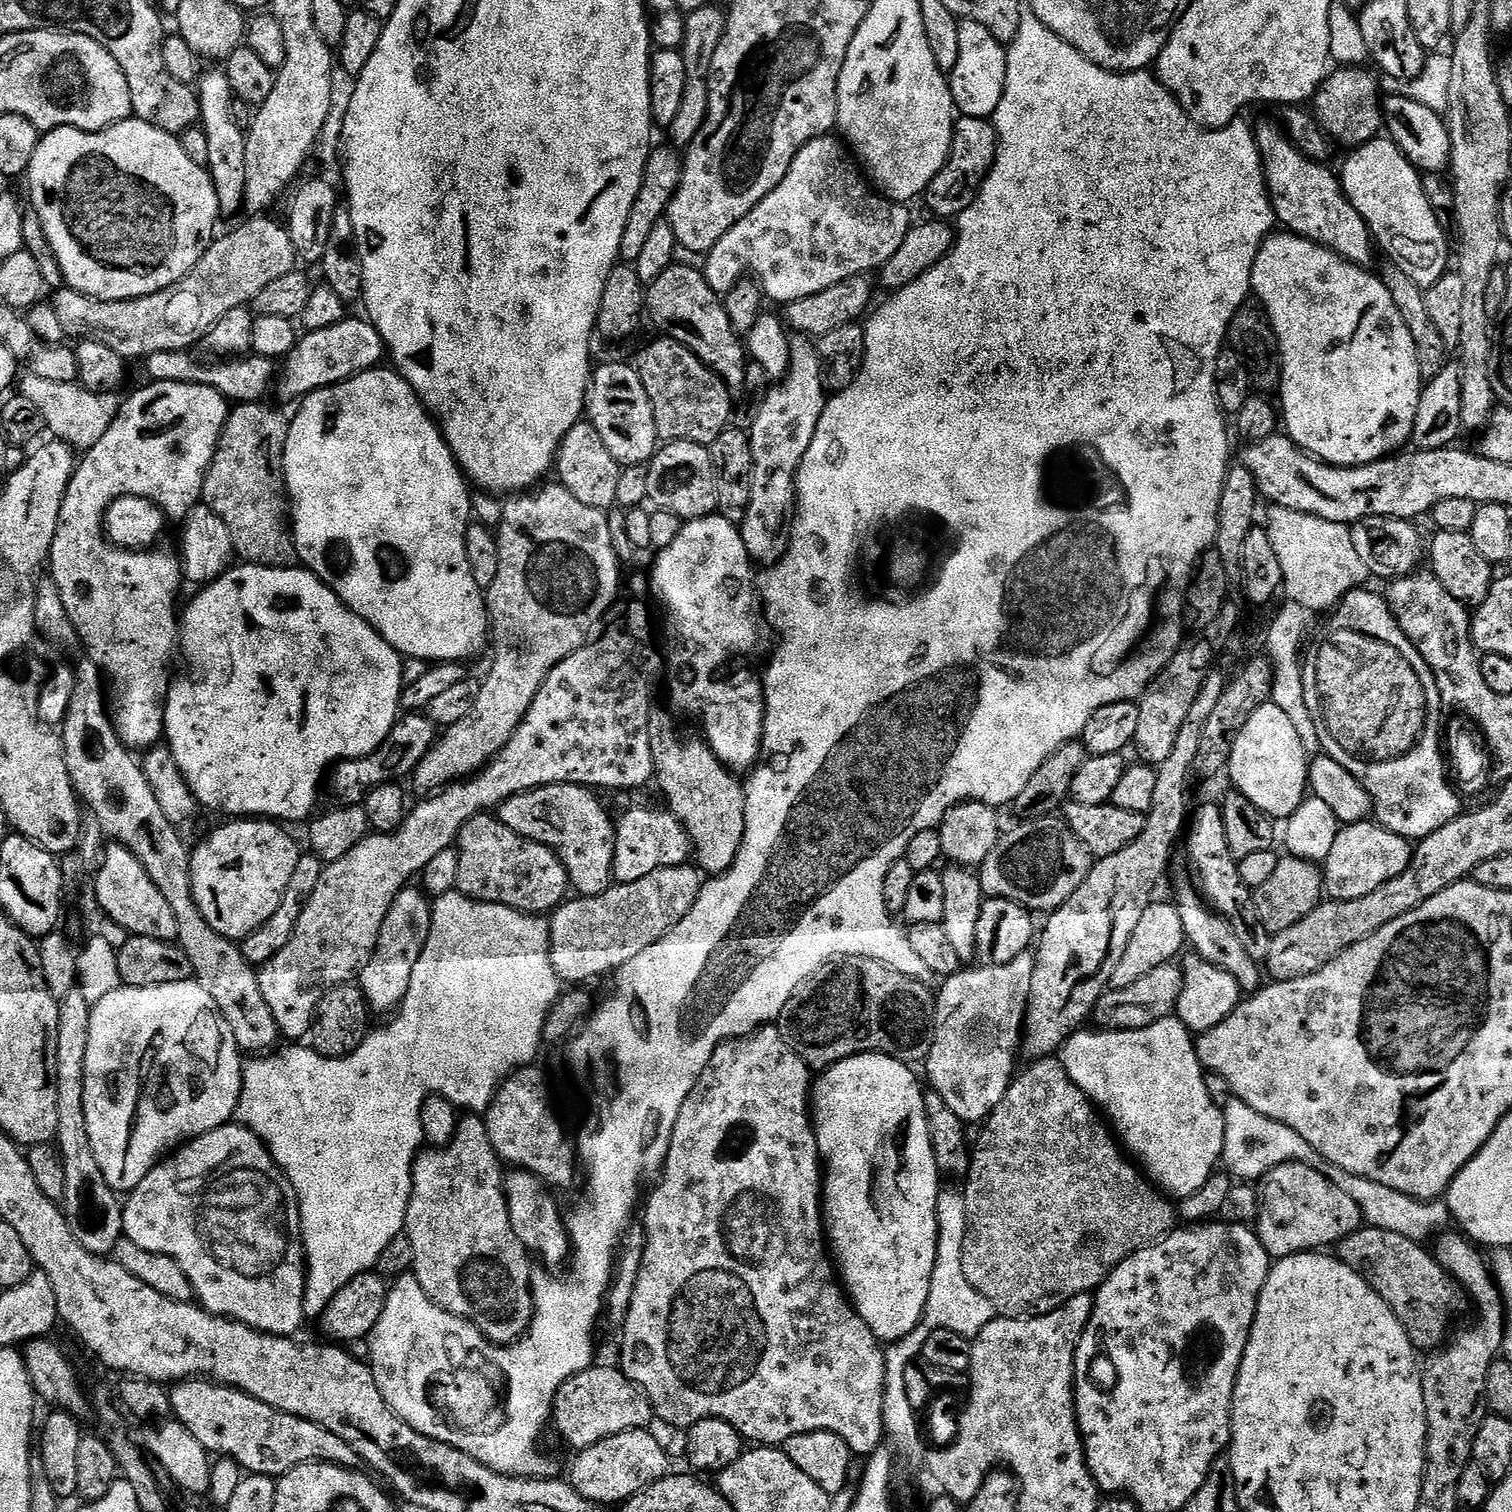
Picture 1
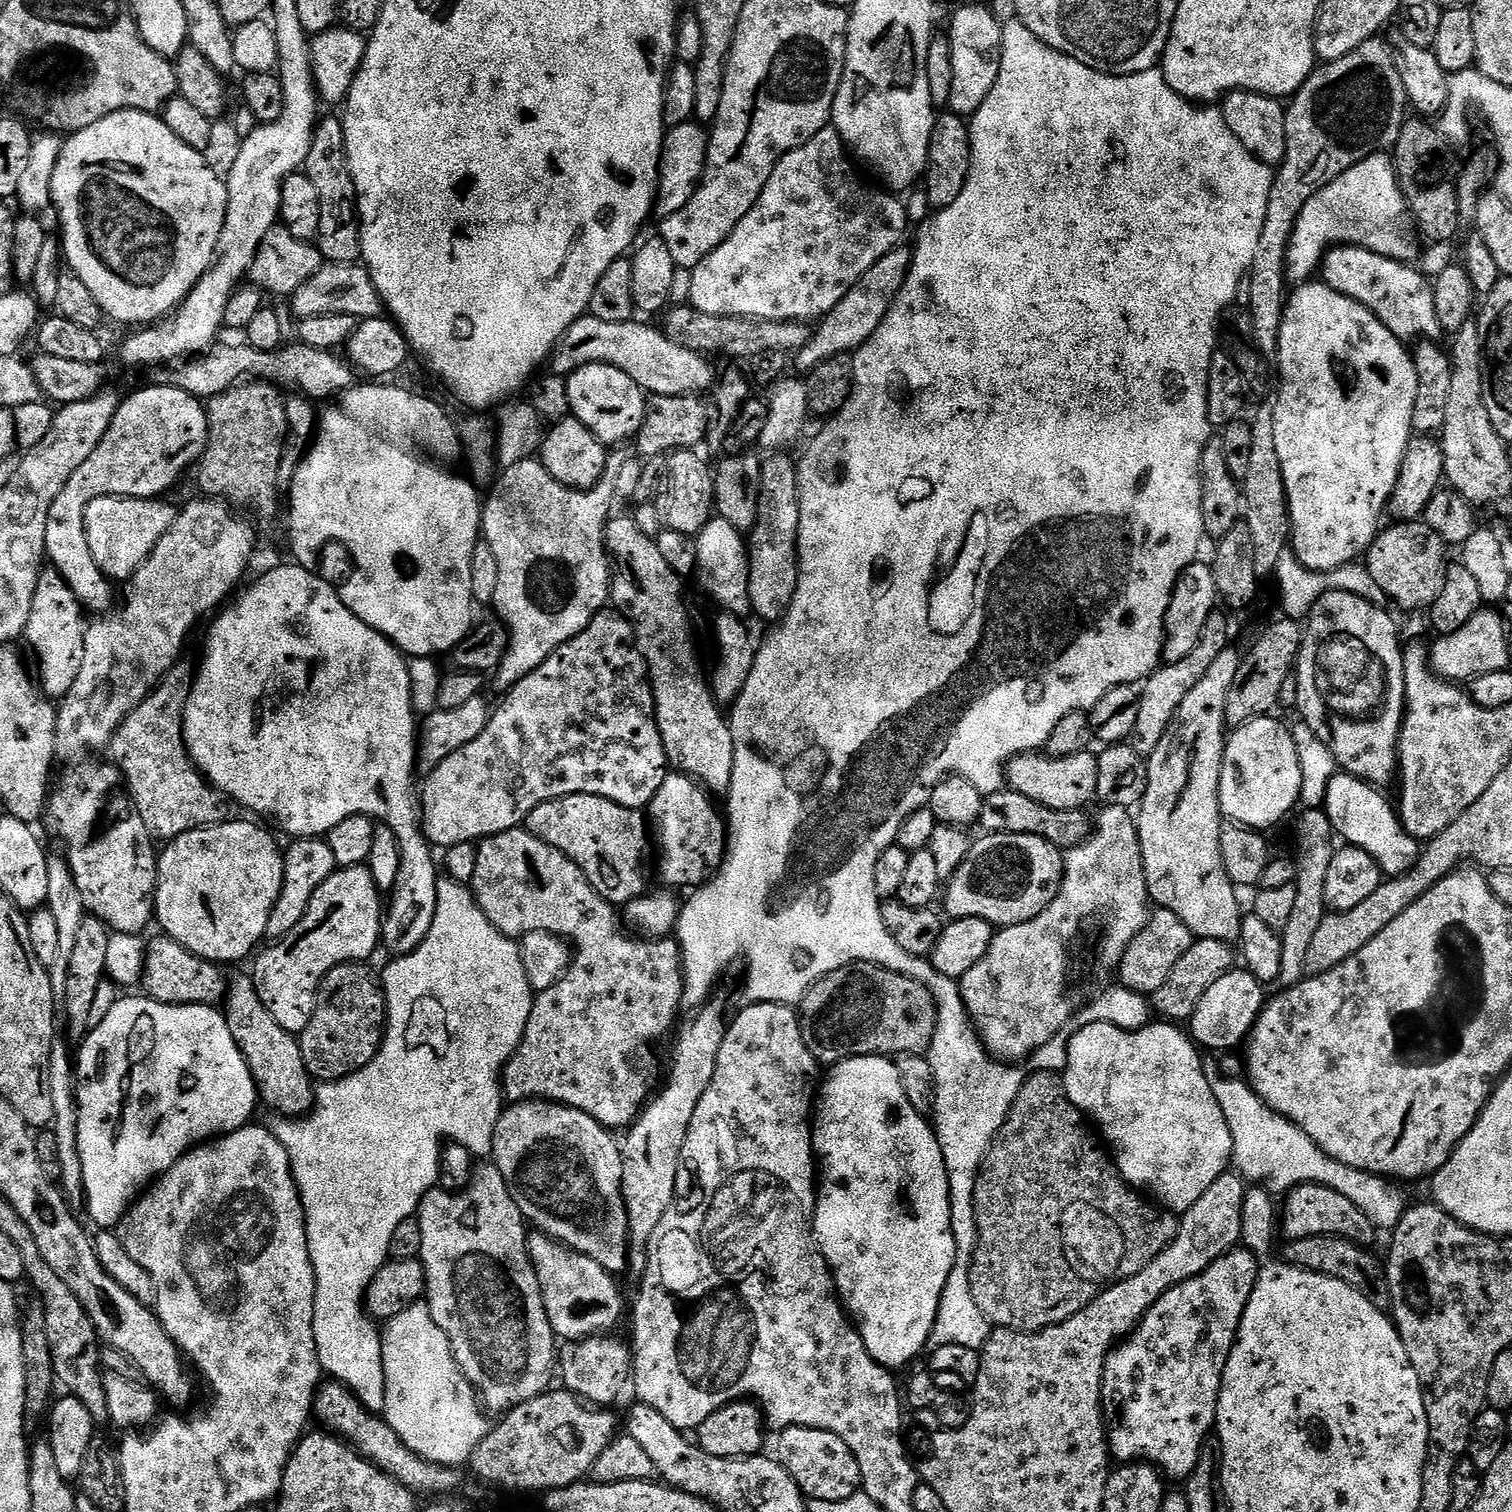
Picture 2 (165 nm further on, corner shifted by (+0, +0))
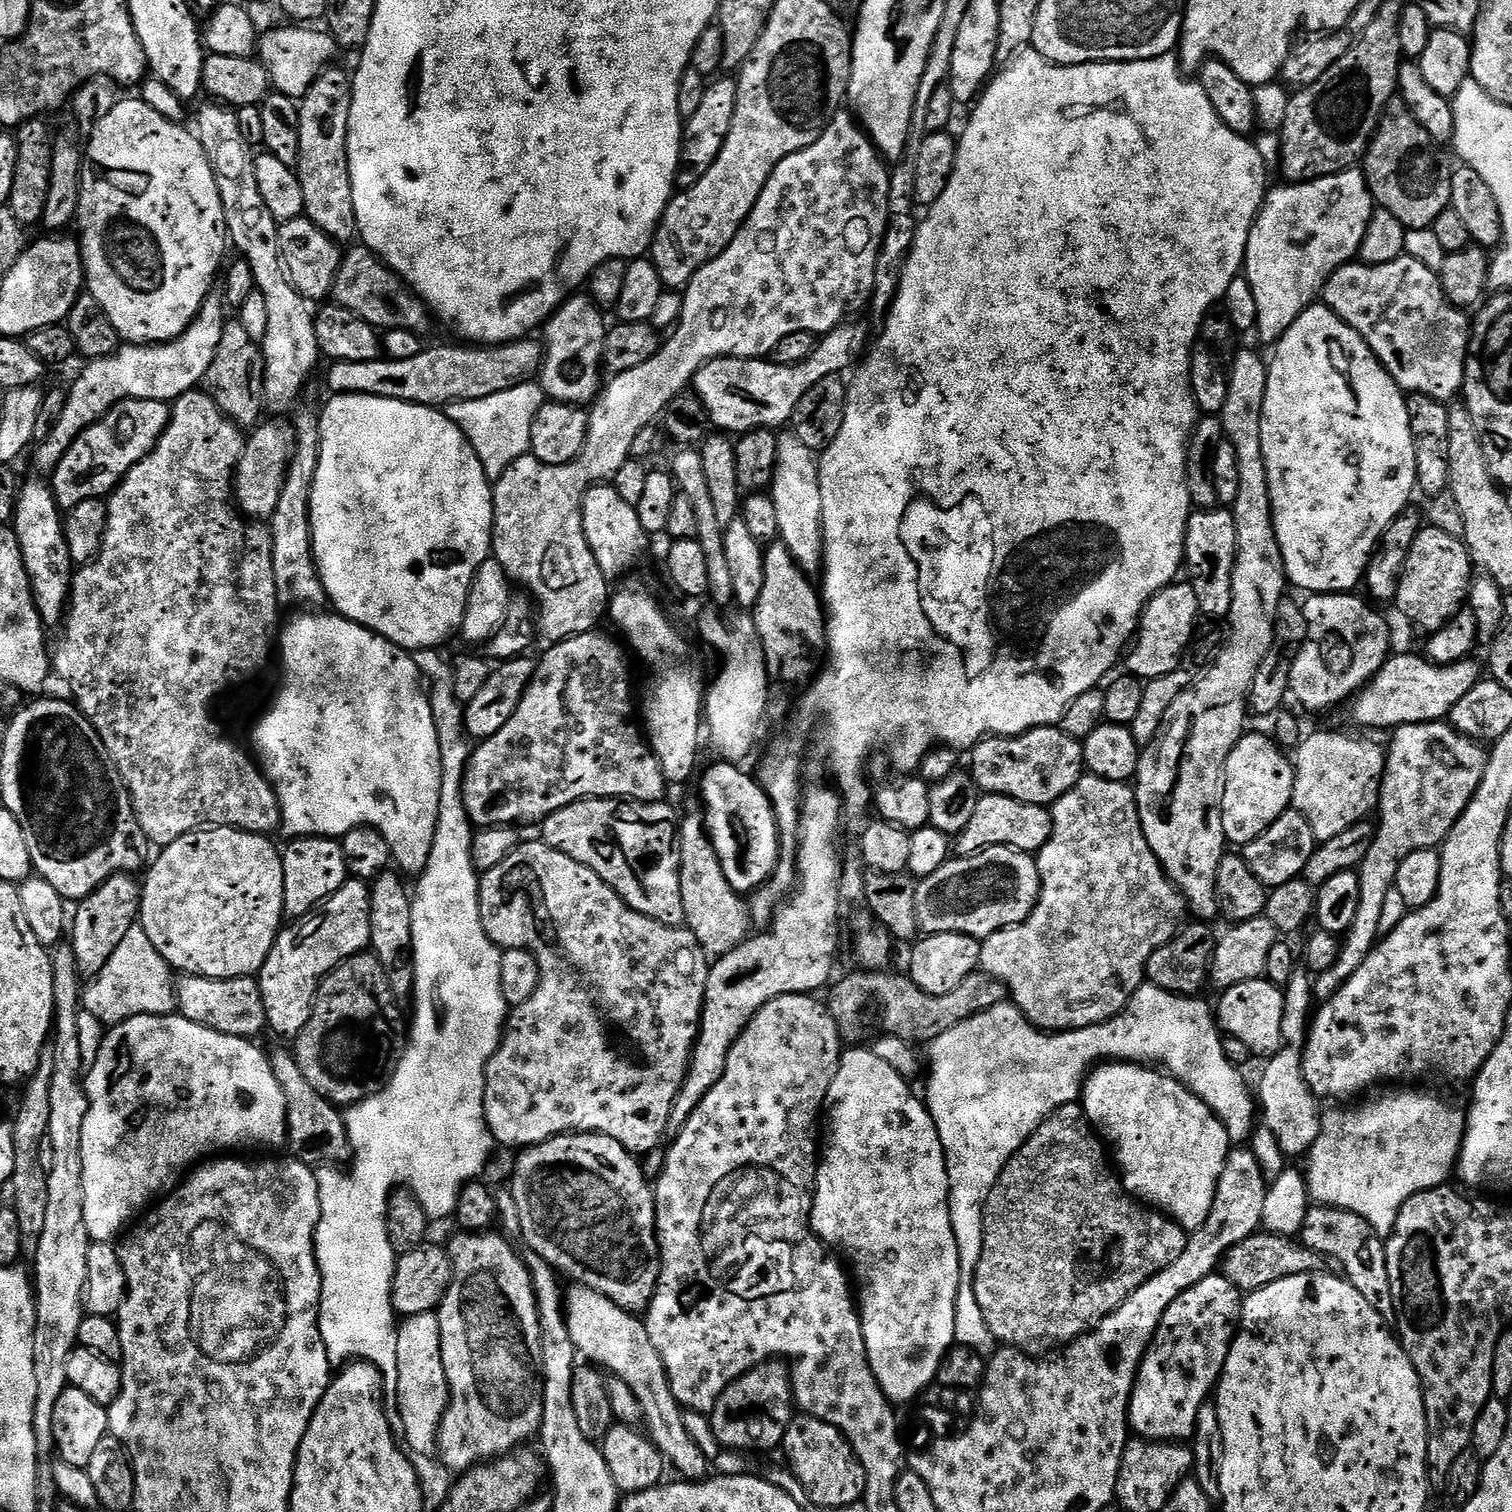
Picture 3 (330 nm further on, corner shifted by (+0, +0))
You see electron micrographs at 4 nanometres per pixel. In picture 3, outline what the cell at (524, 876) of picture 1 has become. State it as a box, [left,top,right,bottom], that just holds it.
[480,840,710,1154]

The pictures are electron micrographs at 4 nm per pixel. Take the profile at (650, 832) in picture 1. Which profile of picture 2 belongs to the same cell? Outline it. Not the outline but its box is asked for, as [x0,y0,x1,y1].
[646,770,728,890]

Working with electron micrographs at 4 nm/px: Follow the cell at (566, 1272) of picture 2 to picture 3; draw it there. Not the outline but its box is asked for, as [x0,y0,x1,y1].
[564,1283,710,1482]

